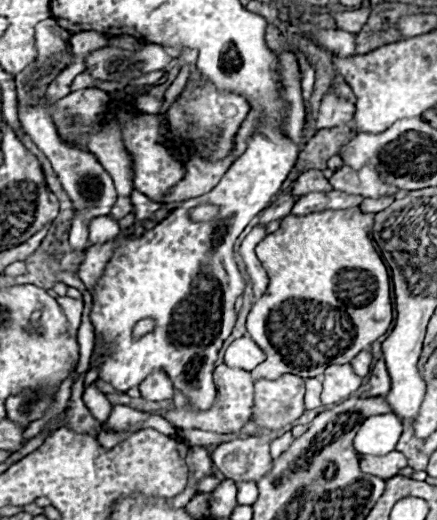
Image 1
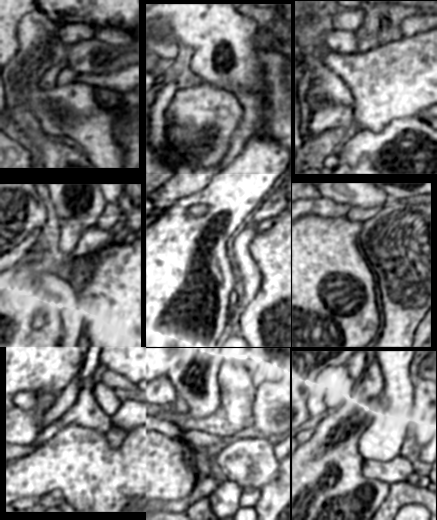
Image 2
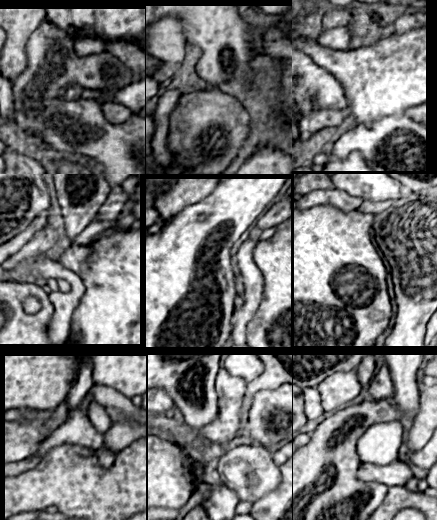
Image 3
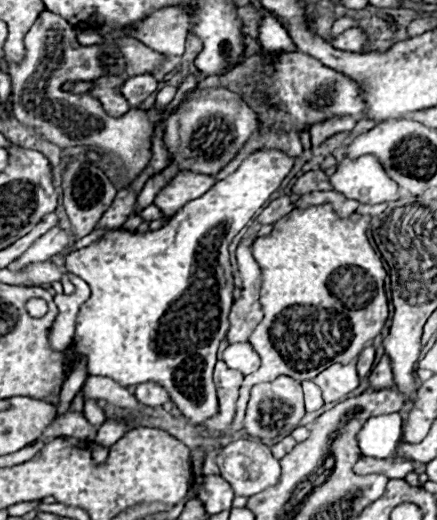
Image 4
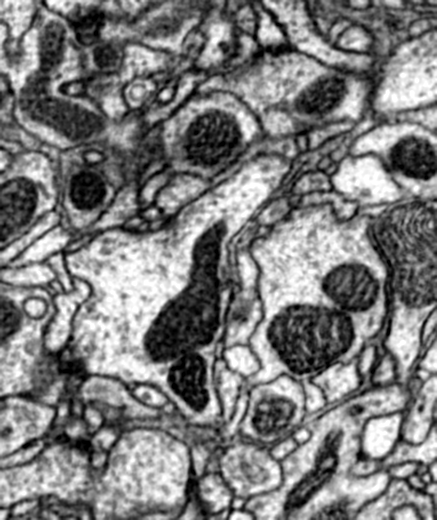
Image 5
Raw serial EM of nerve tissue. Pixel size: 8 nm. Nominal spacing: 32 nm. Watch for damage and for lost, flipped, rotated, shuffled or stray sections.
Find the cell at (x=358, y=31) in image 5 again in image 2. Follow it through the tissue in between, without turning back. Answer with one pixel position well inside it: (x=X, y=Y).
(x=345, y=42)

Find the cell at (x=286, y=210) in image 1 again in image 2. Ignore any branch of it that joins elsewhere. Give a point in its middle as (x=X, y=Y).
(x=278, y=203)

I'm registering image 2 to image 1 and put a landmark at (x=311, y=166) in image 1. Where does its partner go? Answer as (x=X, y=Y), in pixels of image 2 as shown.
(x=309, y=165)

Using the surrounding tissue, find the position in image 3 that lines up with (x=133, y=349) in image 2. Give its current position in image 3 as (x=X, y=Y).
(x=126, y=365)

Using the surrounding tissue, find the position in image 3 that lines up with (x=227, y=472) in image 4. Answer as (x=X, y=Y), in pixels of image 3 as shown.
(x=229, y=480)

